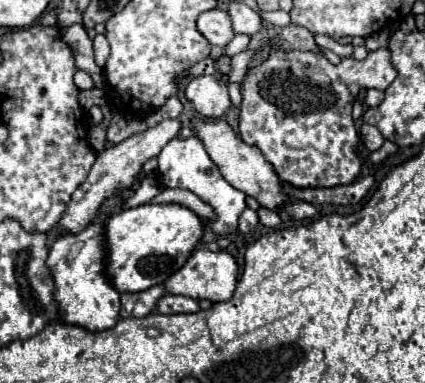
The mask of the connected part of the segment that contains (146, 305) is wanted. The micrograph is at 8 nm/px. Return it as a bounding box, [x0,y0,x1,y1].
[128,286,166,316]

